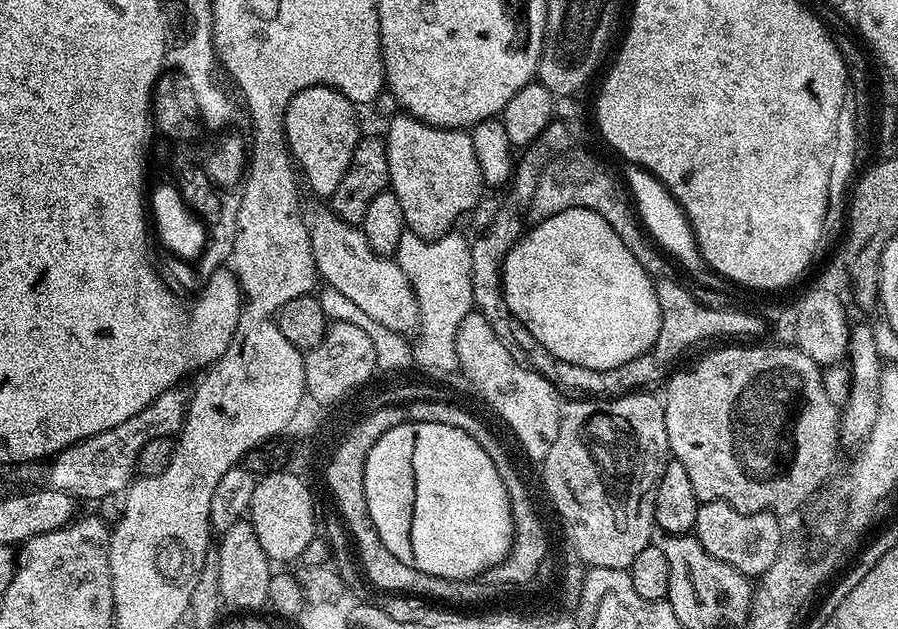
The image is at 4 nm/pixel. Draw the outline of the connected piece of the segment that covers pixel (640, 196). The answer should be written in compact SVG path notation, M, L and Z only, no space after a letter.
M632 166L627 170L629 172L628 180L626 179L626 188L631 195L631 203L634 205L635 215L638 217L645 233L672 260L673 258L676 259L686 271L693 272L702 283L717 283L718 277L716 273L706 267L702 254L698 250L692 227L688 221L688 215L681 210L680 204L666 190L666 186L662 186L662 182L658 182L658 178L654 178L649 172L645 172L643 168Z

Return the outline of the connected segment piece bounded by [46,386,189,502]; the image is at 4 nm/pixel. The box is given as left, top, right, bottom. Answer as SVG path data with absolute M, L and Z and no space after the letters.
M180 386L167 388L158 394L158 398L154 398L154 402L150 402L150 406L146 406L146 410L138 410L134 418L126 418L126 422L121 422L119 426L71 444L66 450L51 457L46 464L47 487L62 490L80 502L104 500L115 492L123 493L137 475L136 463L138 454L142 454L142 446L146 446L146 442L175 437L183 428L189 397L182 389Z

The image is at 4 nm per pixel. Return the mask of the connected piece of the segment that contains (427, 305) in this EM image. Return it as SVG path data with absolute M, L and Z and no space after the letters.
M405 230L402 238L398 238L398 246L394 253L394 261L408 279L416 295L417 306L420 308L418 335L420 341L415 341L412 359L415 367L425 368L428 372L456 372L460 367L456 335L458 326L474 311L471 292L471 243L469 237L459 236L459 231L447 232L437 240L426 240Z

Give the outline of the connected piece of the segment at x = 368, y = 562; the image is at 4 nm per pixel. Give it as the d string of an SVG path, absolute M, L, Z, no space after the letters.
M416 398L411 402L389 404L387 411L379 412L379 415L365 420L355 431L352 431L351 435L343 437L342 442L332 450L329 456L329 464L322 472L325 482L328 483L327 495L331 499L339 500L335 511L339 513L351 543L354 545L354 556L358 561L359 571L364 580L368 579L377 588L375 590L377 593L419 594L424 598L433 596L437 601L444 602L444 584L447 582L446 578L416 572L410 566L398 562L398 558L394 558L394 554L390 554L390 550L386 550L386 546L382 546L382 538L378 538L378 530L374 530L374 522L370 522L370 514L364 497L364 463L374 442L378 442L378 438L382 438L382 434L386 434L386 430L390 430L394 426L402 426L410 422L442 422L442 426L454 426L458 430L462 430L462 434L470 434L470 438L474 438L474 442L478 442L478 446L482 446L482 450L486 450L486 454L490 454L490 458L506 486L506 494L512 503L512 520L536 520L528 500L525 499L524 489L520 487L520 481L516 479L515 472L512 472L512 468L509 468L508 462L504 460L500 448L496 447L496 442L488 436L488 432L484 432L484 429L480 428L480 424L476 424L472 417L465 416L465 413L466 407L447 404L444 400Z

